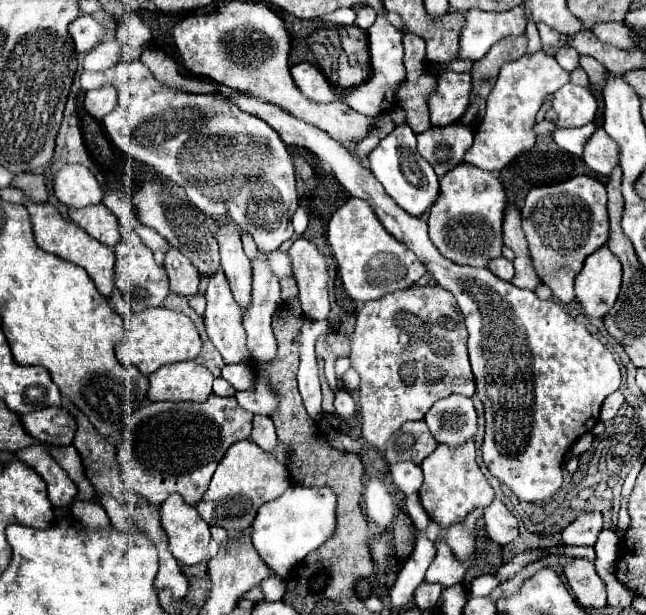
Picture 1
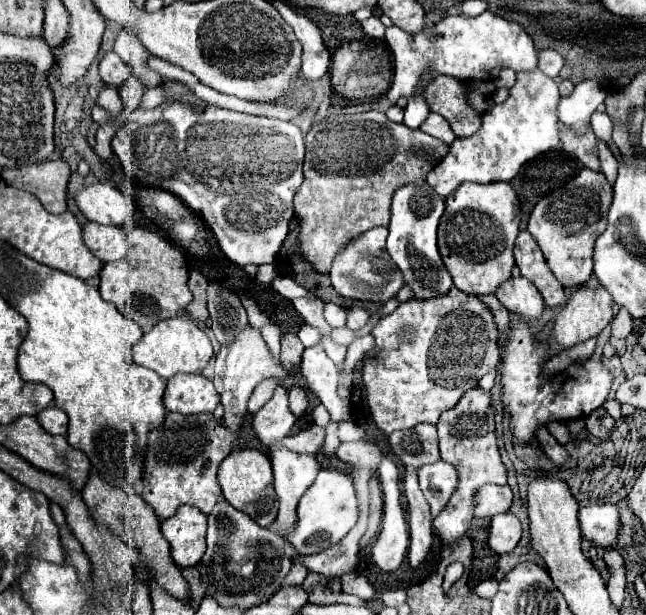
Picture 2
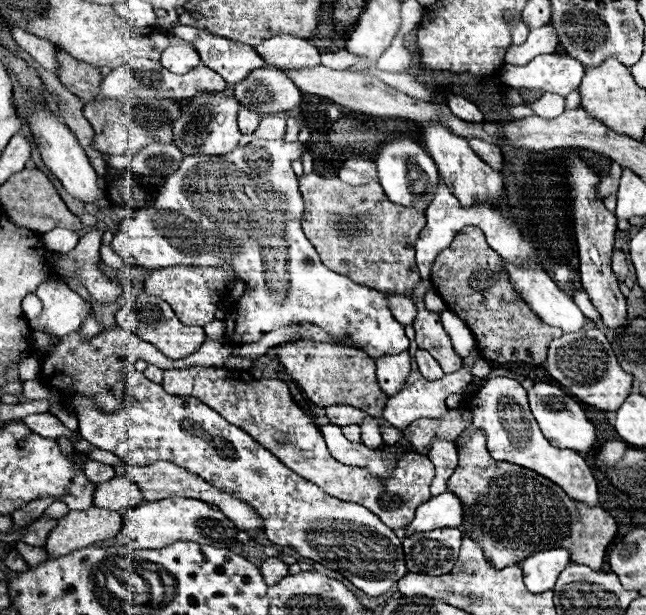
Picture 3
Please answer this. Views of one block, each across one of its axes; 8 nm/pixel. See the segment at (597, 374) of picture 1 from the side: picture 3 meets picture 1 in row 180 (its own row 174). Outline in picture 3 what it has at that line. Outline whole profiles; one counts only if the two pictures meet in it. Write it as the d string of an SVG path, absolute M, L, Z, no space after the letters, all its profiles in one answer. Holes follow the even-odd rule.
M348 158L342 164L342 168L338 170L338 176L352 186L362 186L362 184L370 184L370 182L378 180L378 170L372 160Z

